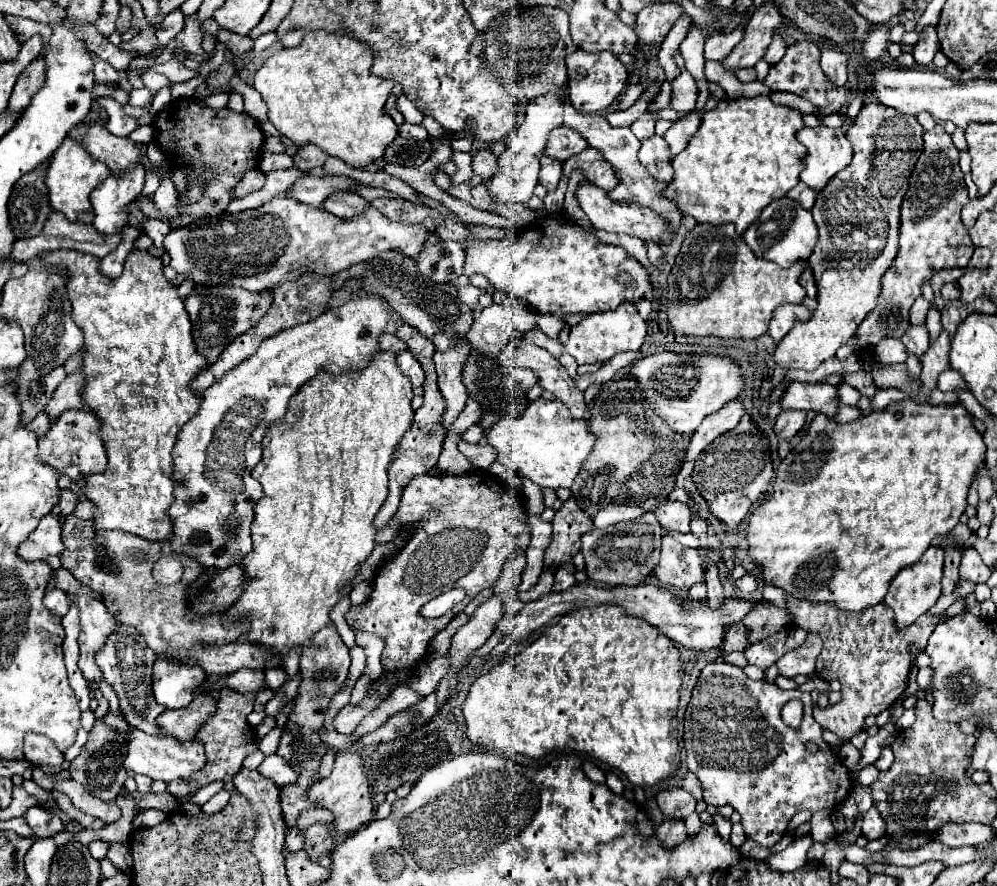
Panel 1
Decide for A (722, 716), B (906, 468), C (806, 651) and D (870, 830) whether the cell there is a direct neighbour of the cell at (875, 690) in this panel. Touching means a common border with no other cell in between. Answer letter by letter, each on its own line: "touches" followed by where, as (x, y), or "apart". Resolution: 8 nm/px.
A: touches (816, 720)
B: touches (833, 606)
C: touches (820, 650)
D: apart

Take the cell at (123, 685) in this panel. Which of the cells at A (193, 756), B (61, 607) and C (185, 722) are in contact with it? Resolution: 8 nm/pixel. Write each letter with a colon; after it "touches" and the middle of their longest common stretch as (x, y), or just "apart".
A: touches (144, 731)
B: apart
C: touches (159, 723)

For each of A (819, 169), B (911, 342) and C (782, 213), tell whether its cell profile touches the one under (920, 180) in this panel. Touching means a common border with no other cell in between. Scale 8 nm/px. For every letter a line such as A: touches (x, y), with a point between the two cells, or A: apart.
A: apart
B: touches (905, 331)
C: apart

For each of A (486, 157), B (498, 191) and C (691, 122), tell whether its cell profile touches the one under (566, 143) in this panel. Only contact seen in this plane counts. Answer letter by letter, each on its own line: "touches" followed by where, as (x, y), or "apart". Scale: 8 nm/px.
A: apart
B: touches (548, 138)
C: apart

